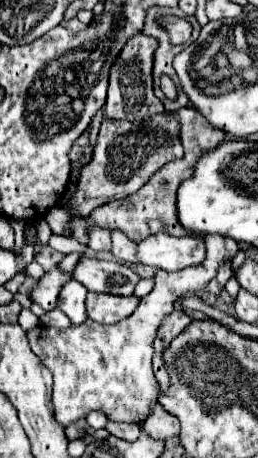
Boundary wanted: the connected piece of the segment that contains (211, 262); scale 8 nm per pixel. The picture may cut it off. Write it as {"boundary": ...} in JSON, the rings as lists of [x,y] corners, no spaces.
{"boundary":[[[223,236],[205,238],[207,256],[199,266],[183,268],[177,272],[159,270],[153,276],[153,290],[141,298],[137,310],[111,326],[85,320],[81,326],[71,328],[47,328],[37,324],[27,332],[31,350],[53,374],[53,408],[55,420],[67,428],[69,424],[85,418],[91,410],[101,410],[115,422],[135,422],[141,424],[153,404],[157,404],[159,384],[153,374],[151,356],[153,340],[163,318],[175,310],[175,300],[187,292],[199,292],[217,276],[219,266],[231,260],[239,252],[239,244]]]}

